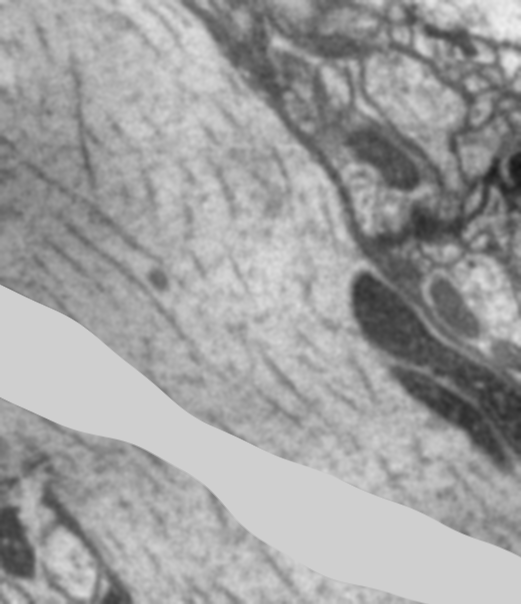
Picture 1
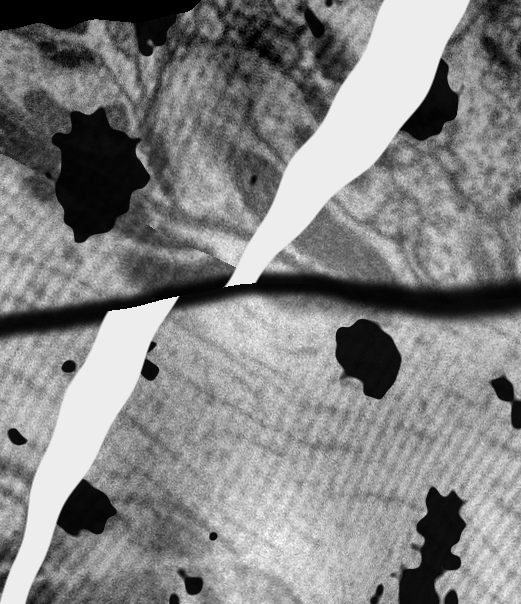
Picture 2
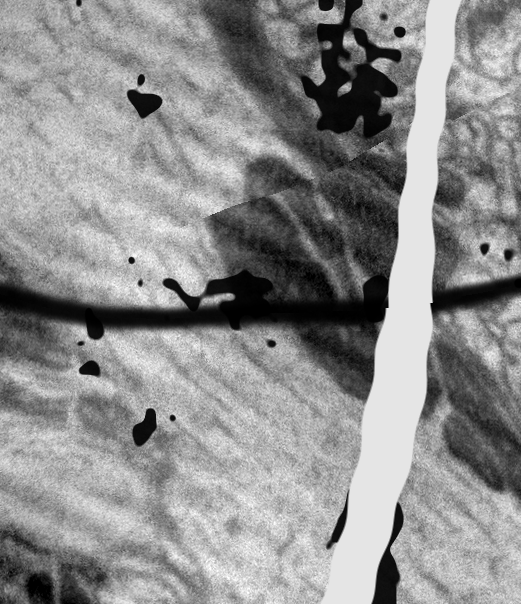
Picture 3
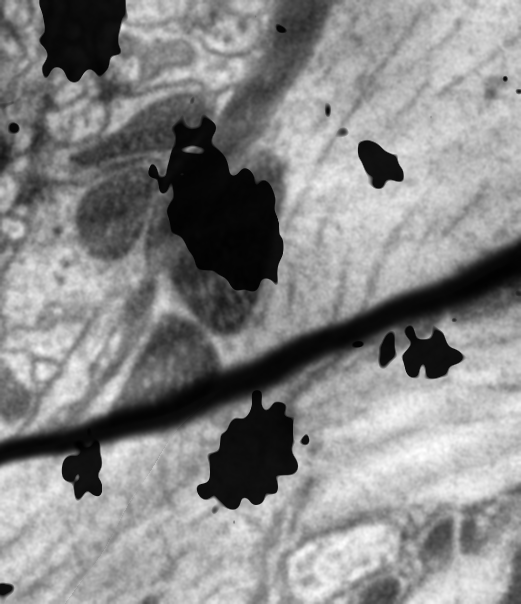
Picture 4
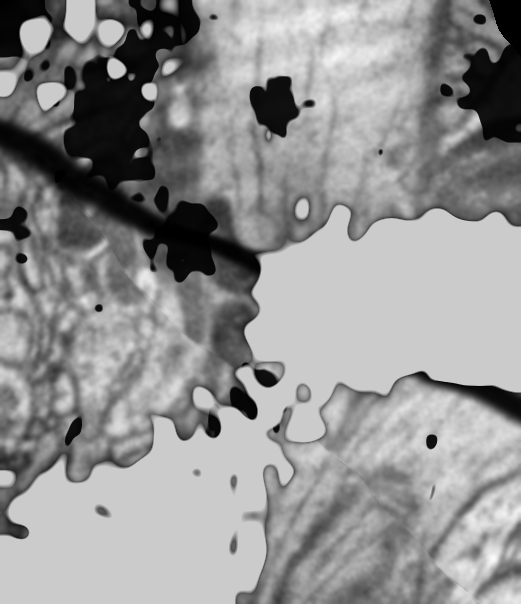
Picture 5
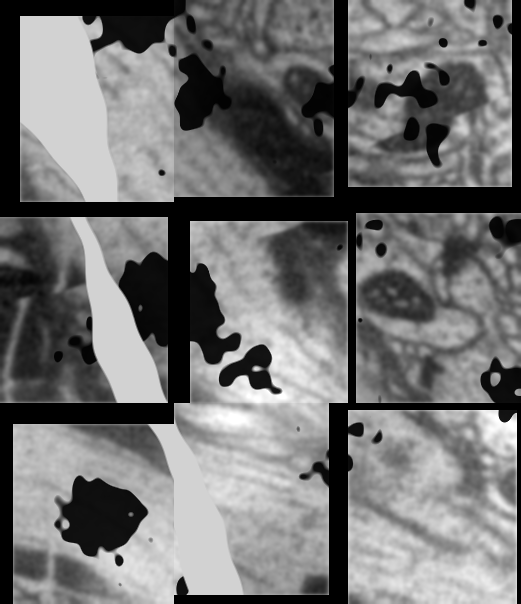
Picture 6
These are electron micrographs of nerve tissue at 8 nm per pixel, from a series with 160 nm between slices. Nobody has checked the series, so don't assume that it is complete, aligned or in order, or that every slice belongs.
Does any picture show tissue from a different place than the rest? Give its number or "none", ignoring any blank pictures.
none

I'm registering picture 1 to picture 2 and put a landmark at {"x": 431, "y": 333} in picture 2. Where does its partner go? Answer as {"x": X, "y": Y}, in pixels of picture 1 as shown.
{"x": 170, "y": 94}

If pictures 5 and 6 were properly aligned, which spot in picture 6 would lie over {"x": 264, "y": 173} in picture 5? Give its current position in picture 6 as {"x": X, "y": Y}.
{"x": 198, "y": 156}

